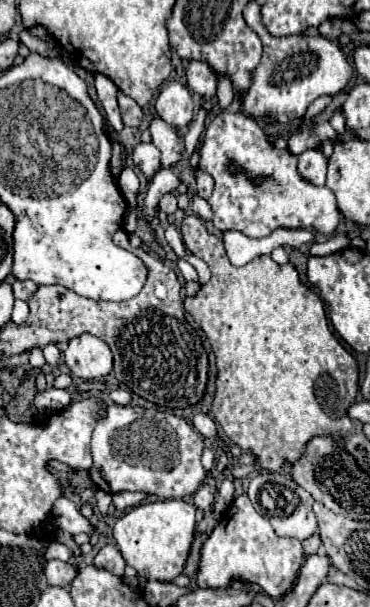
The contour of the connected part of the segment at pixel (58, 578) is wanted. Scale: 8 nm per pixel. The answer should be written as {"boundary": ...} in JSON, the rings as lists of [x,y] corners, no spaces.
{"boundary":[[[50,560],[46,562],[44,568],[44,576],[48,580],[48,584],[52,586],[68,586],[72,582],[72,578],[76,576],[76,568],[58,560]]]}

